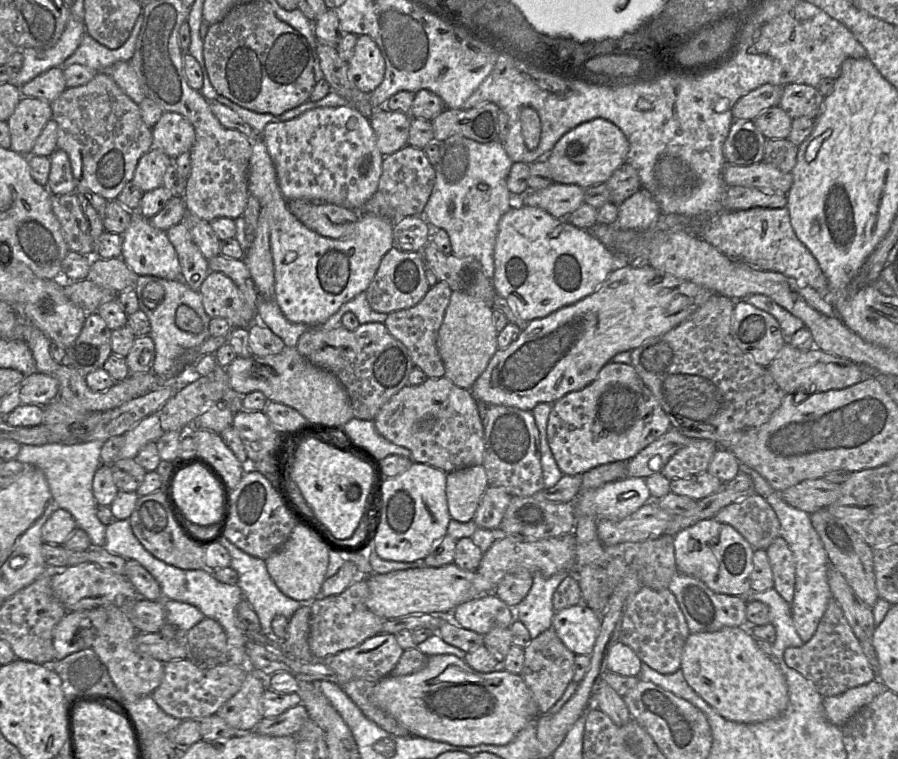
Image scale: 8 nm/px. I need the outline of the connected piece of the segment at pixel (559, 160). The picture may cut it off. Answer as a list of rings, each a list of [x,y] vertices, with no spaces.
[[[595,118],[565,133],[546,156],[554,183],[575,184],[582,188],[607,182],[613,172],[626,163],[629,143],[612,122]]]

